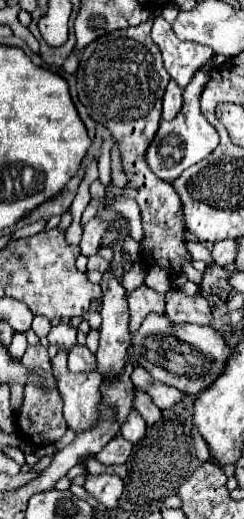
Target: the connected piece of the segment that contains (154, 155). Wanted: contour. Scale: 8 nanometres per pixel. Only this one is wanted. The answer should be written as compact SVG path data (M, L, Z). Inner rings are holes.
M208 61L204 67L200 67L194 77L190 79L190 83L184 89L184 105L182 111L172 119L172 121L164 121L160 123L160 129L156 131L152 143L146 149L146 163L152 169L154 175L158 175L162 181L174 181L184 169L192 167L194 163L202 161L206 155L210 155L216 145L218 145L218 131L202 117L198 101L200 101L200 93L204 91L204 85L210 79L210 71L214 69L212 61Z

